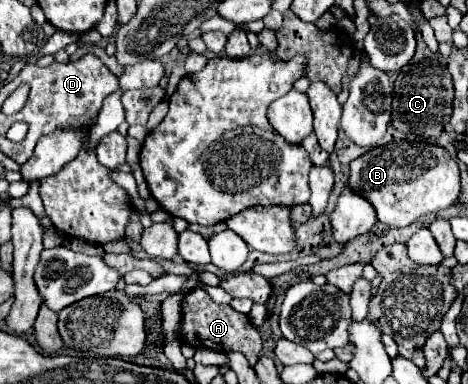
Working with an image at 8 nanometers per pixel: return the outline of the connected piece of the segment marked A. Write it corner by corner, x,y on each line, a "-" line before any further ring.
193,289
185,295
183,305
183,321
181,321
181,339
189,343
191,347
207,347
215,351
241,351
251,365
257,363
259,351
261,351
261,335
259,331
249,323
247,315
237,313
231,305
217,305
213,299
201,289

